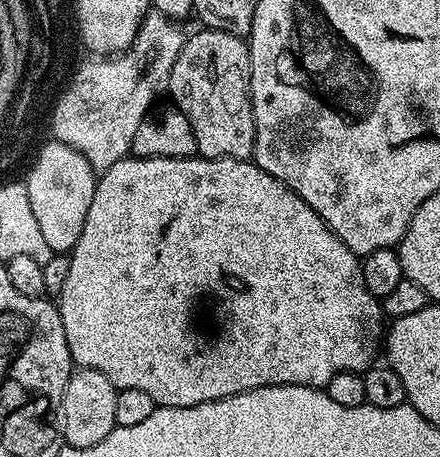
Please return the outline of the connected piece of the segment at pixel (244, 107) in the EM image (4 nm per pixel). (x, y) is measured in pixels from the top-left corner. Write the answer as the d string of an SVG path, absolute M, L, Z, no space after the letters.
M197 29L186 38L171 69L167 95L191 121L197 155L203 159L252 160L255 145L253 99L249 96L249 44L231 33Z

